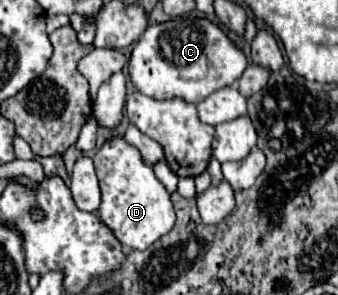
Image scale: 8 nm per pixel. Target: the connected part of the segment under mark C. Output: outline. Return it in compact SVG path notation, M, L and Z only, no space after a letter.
M182 16L150 26L142 34L132 50L128 72L132 84L150 98L182 98L184 102L198 104L212 92L232 86L246 66L248 60L242 50L238 50L216 24L206 18Z

